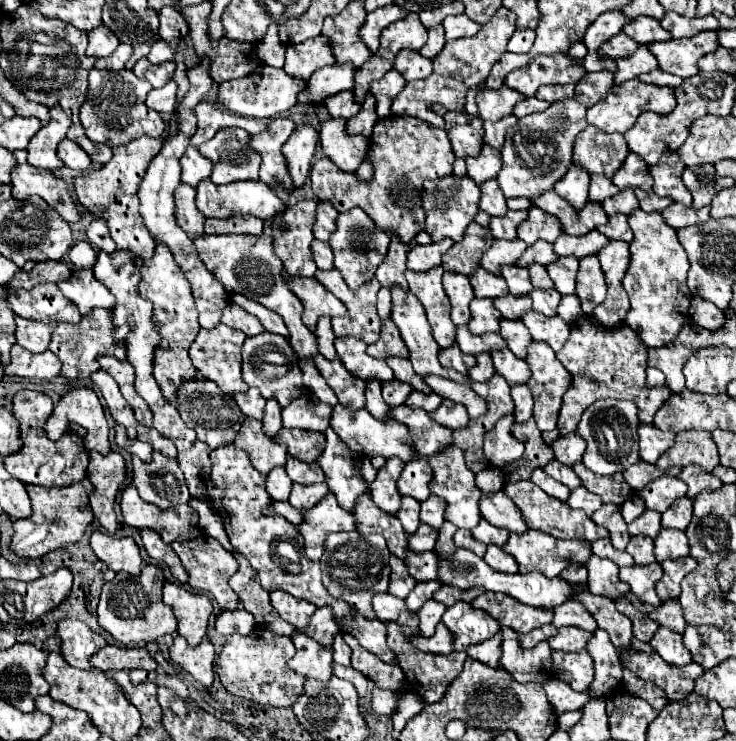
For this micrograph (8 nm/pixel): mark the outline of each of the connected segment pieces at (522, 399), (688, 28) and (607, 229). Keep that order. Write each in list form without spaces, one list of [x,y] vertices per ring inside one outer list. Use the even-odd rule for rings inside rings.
[[[514,386],[512,400],[516,404],[516,410],[514,410],[516,422],[518,424],[528,422],[528,418],[532,418],[532,394],[530,394],[528,386]]]
[[[666,12],[666,16],[662,18],[662,26],[674,38],[686,38],[686,36],[696,36],[698,32],[704,32],[704,30],[716,30],[718,28],[718,20],[714,16],[706,16],[706,18],[684,18],[684,16]]]
[[[614,214],[610,216],[608,224],[598,226],[598,232],[602,232],[606,238],[610,240],[624,240],[624,242],[632,242],[632,230],[628,226],[628,218],[624,214]]]

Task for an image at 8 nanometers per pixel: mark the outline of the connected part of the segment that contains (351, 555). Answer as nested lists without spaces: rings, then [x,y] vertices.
[[[356,530],[330,534],[330,540],[326,540],[326,548],[320,558],[322,582],[334,598],[348,602],[350,606],[354,606],[358,610],[360,616],[374,620],[376,616],[372,610],[372,596],[388,590],[388,576],[390,576],[388,558],[390,558],[390,552],[380,534],[364,536]]]

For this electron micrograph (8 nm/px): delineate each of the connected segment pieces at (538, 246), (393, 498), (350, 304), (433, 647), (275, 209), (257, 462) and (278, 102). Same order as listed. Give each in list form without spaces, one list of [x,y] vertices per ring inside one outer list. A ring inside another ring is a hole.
[[[534,242],[516,262],[516,266],[530,266],[530,264],[542,264],[548,266],[558,260],[558,254],[552,250],[550,242]]]
[[[388,458],[386,466],[378,470],[376,480],[370,486],[370,496],[378,508],[382,508],[388,514],[396,514],[400,510],[400,492],[396,488],[396,480],[404,468],[404,462],[400,458]]]
[[[334,268],[334,270],[328,270],[328,272],[322,272],[318,270],[316,272],[316,280],[322,282],[346,308],[348,308],[348,314],[346,316],[340,316],[340,318],[332,318],[332,328],[334,328],[334,334],[340,336],[340,338],[358,338],[358,340],[364,340],[366,344],[372,344],[376,342],[376,338],[380,336],[380,318],[376,314],[376,294],[380,290],[380,284],[376,282],[376,278],[372,278],[370,282],[366,282],[364,286],[360,286],[358,290],[350,290],[348,284],[344,282],[342,274]]]
[[[440,622],[440,626],[436,626],[436,634],[430,638],[412,638],[412,644],[422,650],[422,652],[430,652],[430,654],[450,654],[452,652],[452,632],[446,630],[446,626]]]
[[[202,180],[196,188],[196,206],[198,210],[208,216],[208,218],[230,218],[236,214],[250,214],[256,216],[260,220],[270,220],[276,214],[282,214],[282,210],[286,208],[284,202],[262,182],[232,182],[226,186],[218,186],[212,184],[210,180]]]
[[[254,418],[244,420],[242,428],[236,434],[234,446],[240,446],[240,450],[244,450],[248,454],[248,458],[252,460],[256,470],[264,476],[272,468],[284,466],[286,456],[288,456],[286,446],[268,438],[268,434],[264,434],[264,430],[262,430],[262,424]]]
[[[260,64],[252,74],[232,80],[232,82],[222,82],[218,84],[218,104],[222,104],[226,110],[248,116],[248,118],[272,118],[278,116],[286,110],[290,110],[296,104],[296,94],[304,90],[304,82],[298,78],[288,76],[284,70],[264,66]]]

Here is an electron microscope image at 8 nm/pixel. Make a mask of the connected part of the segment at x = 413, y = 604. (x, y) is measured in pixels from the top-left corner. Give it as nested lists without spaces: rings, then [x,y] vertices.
[[[430,580],[418,582],[416,588],[412,590],[412,594],[408,594],[408,598],[406,598],[408,608],[410,608],[412,612],[418,612],[420,606],[422,606],[426,600],[430,600],[432,594],[434,594],[438,588],[440,588],[440,582],[436,582],[436,580],[432,580],[432,582],[430,582]]]

